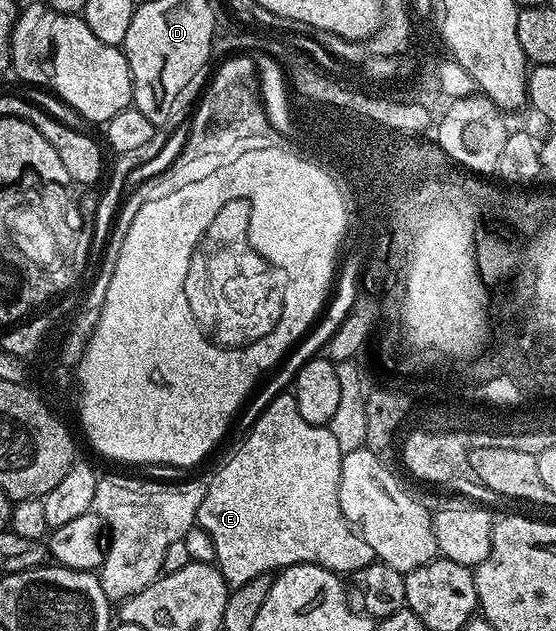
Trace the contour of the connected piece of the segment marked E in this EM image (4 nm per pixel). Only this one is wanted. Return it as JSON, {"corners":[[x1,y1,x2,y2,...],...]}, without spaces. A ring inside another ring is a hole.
{"corners":[[285,390,280,393,278,398,274,398,274,402,270,402,270,406,266,406,266,410,262,410,258,422,254,422,254,426,247,429,246,435,248,437,237,446,236,453,213,474,212,480,207,481,206,498,202,498,202,506,198,506,196,511,196,524,202,530,206,530,206,534,210,534,210,538,214,538,216,564,224,576,224,581,228,583,229,589,240,588,254,578,279,573,295,564,317,564,337,574,345,574,344,572,355,574,373,564,376,560,374,550,370,550,370,546,364,537,342,514,342,506,340,505,340,461,342,453,338,446,338,438,334,438,331,430,327,426,306,422,306,418,302,418,302,413,298,411,295,395,291,391]]}

